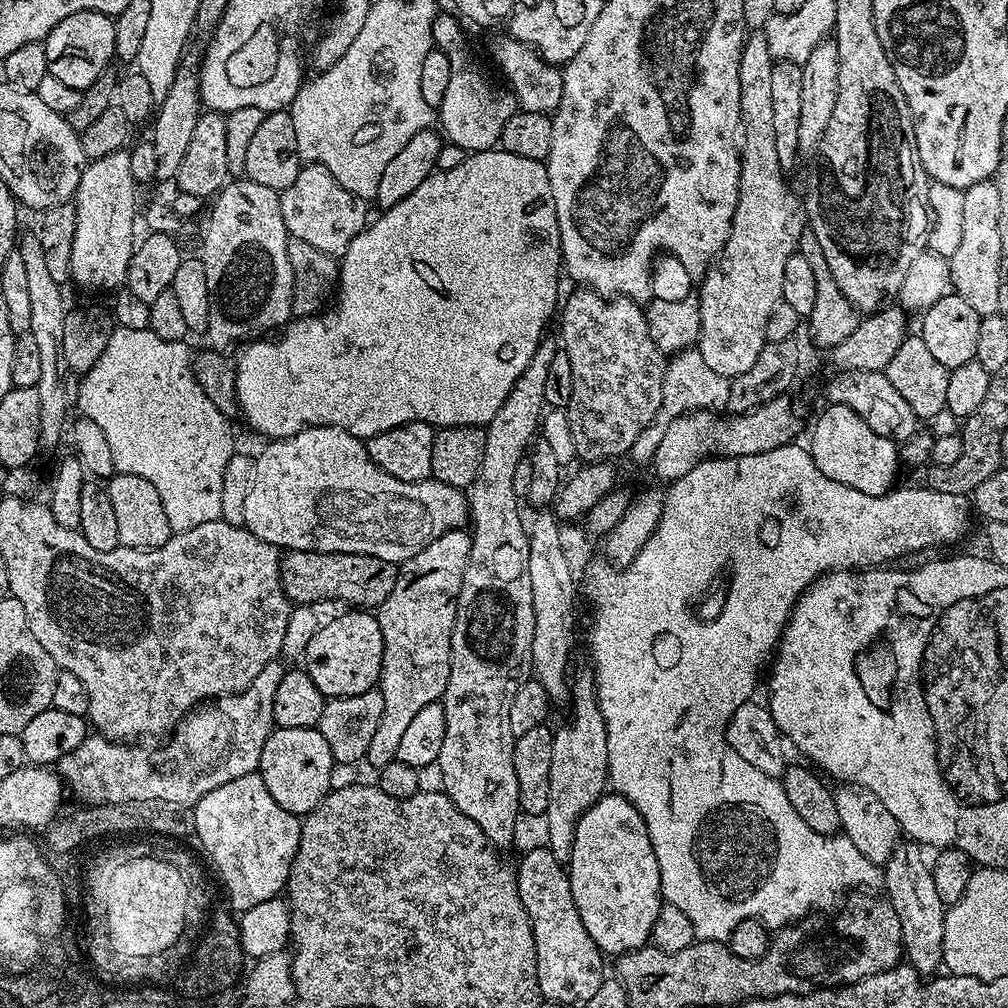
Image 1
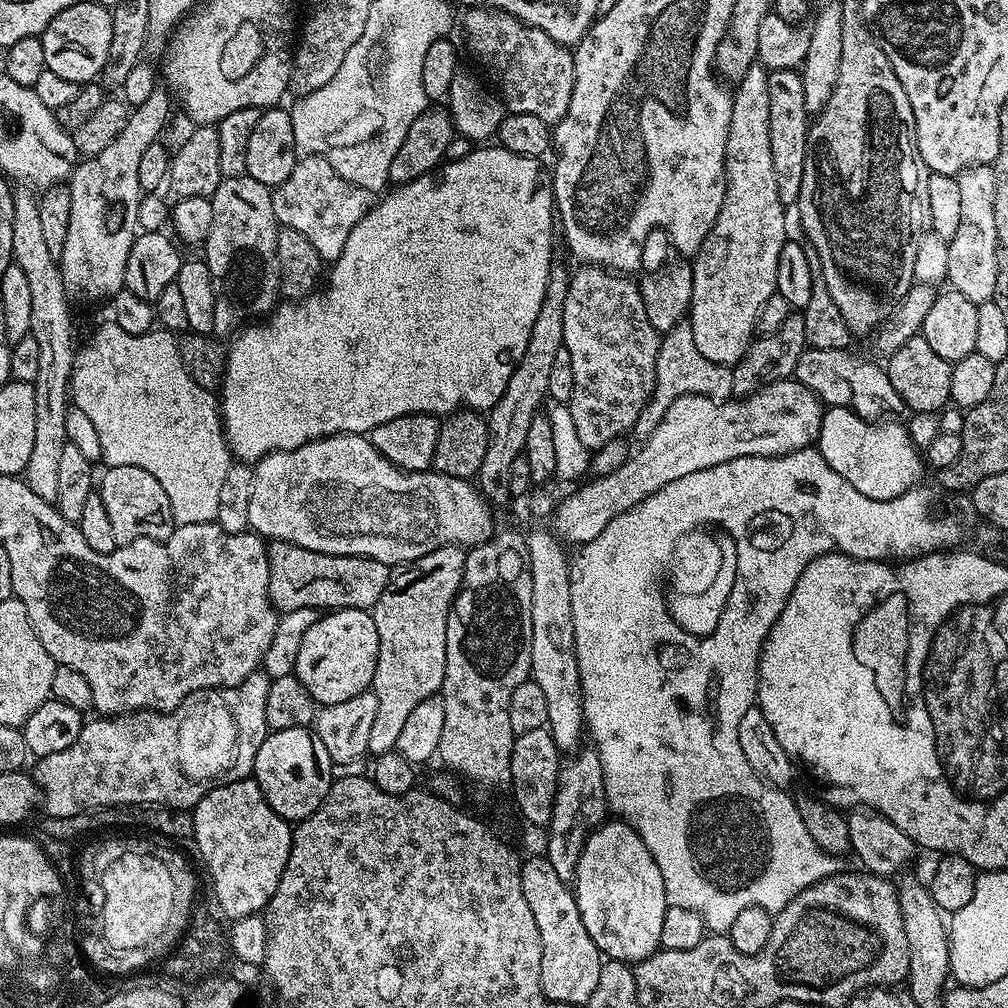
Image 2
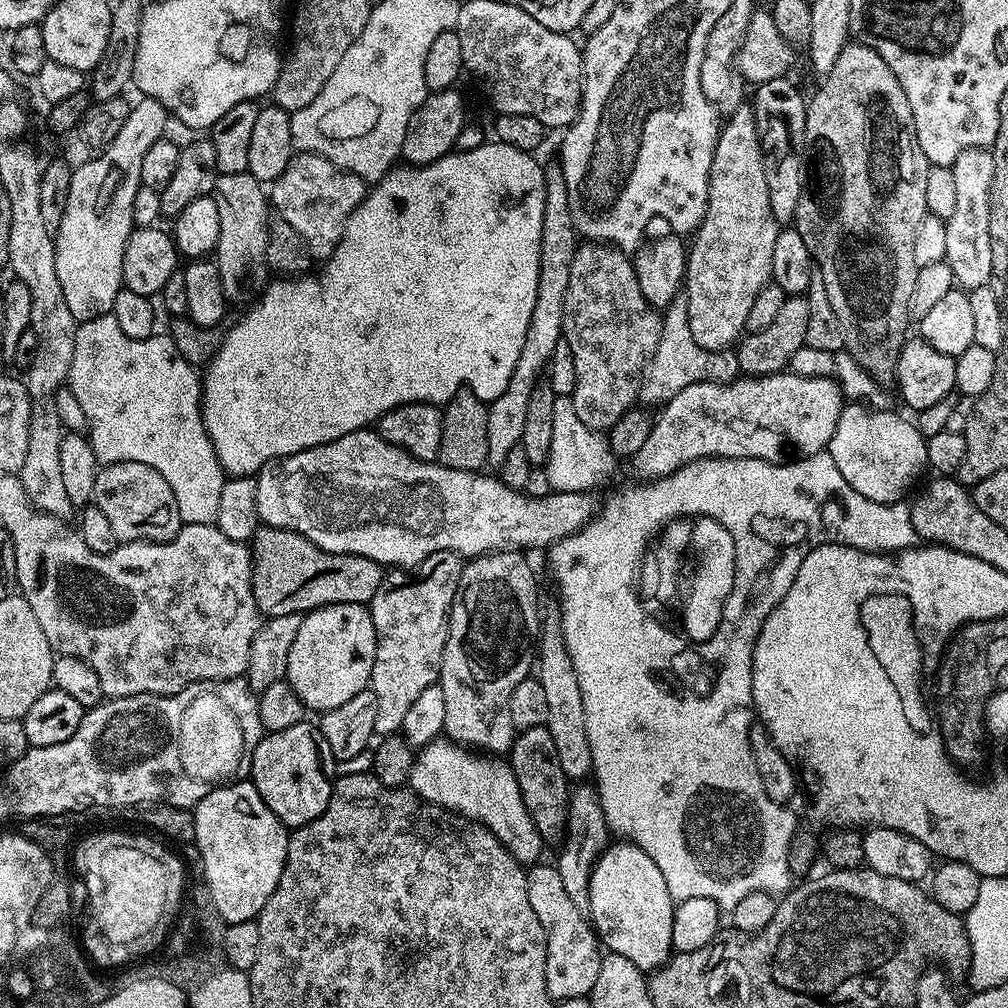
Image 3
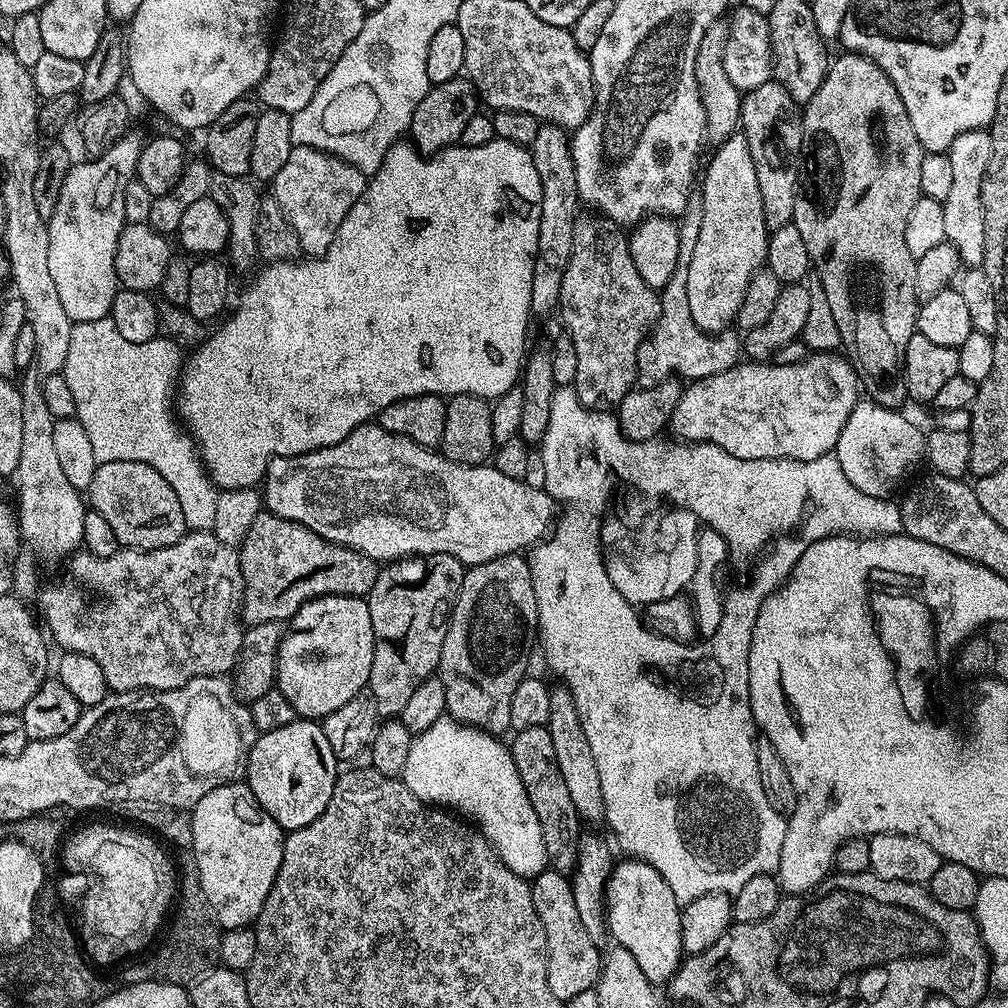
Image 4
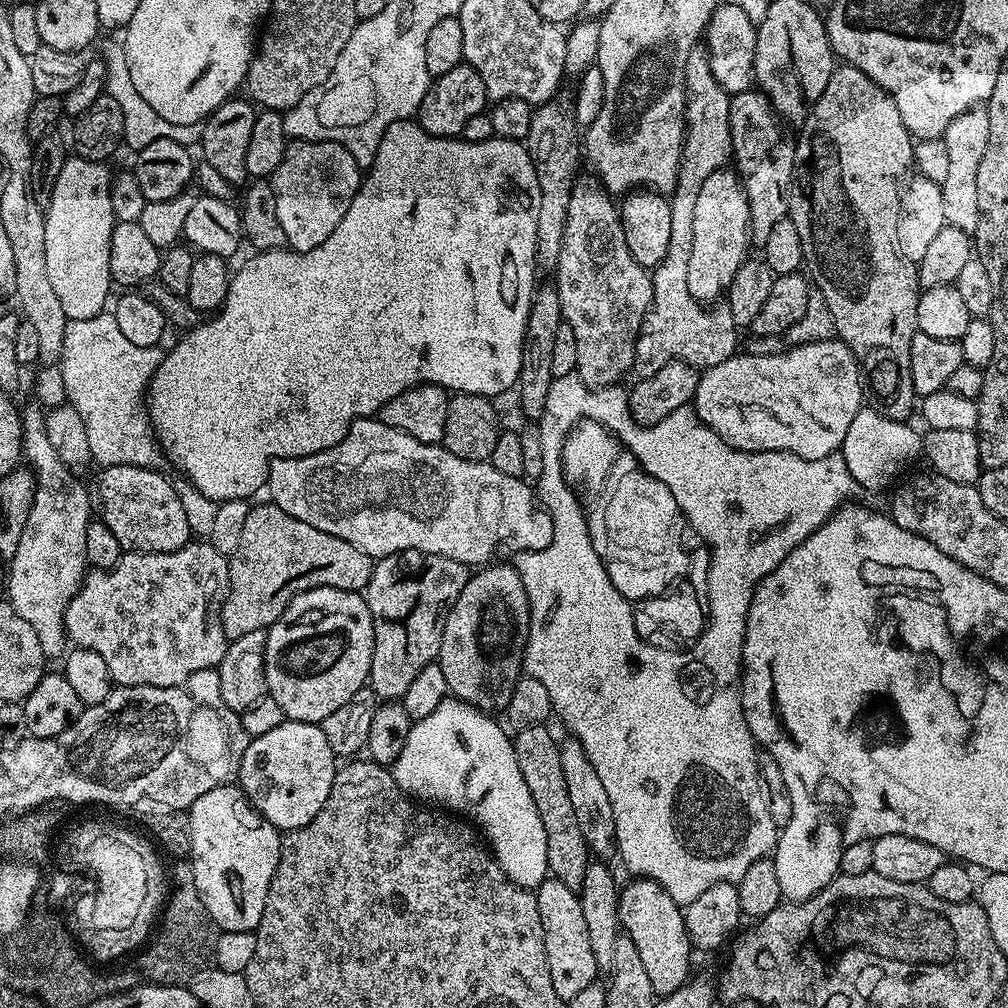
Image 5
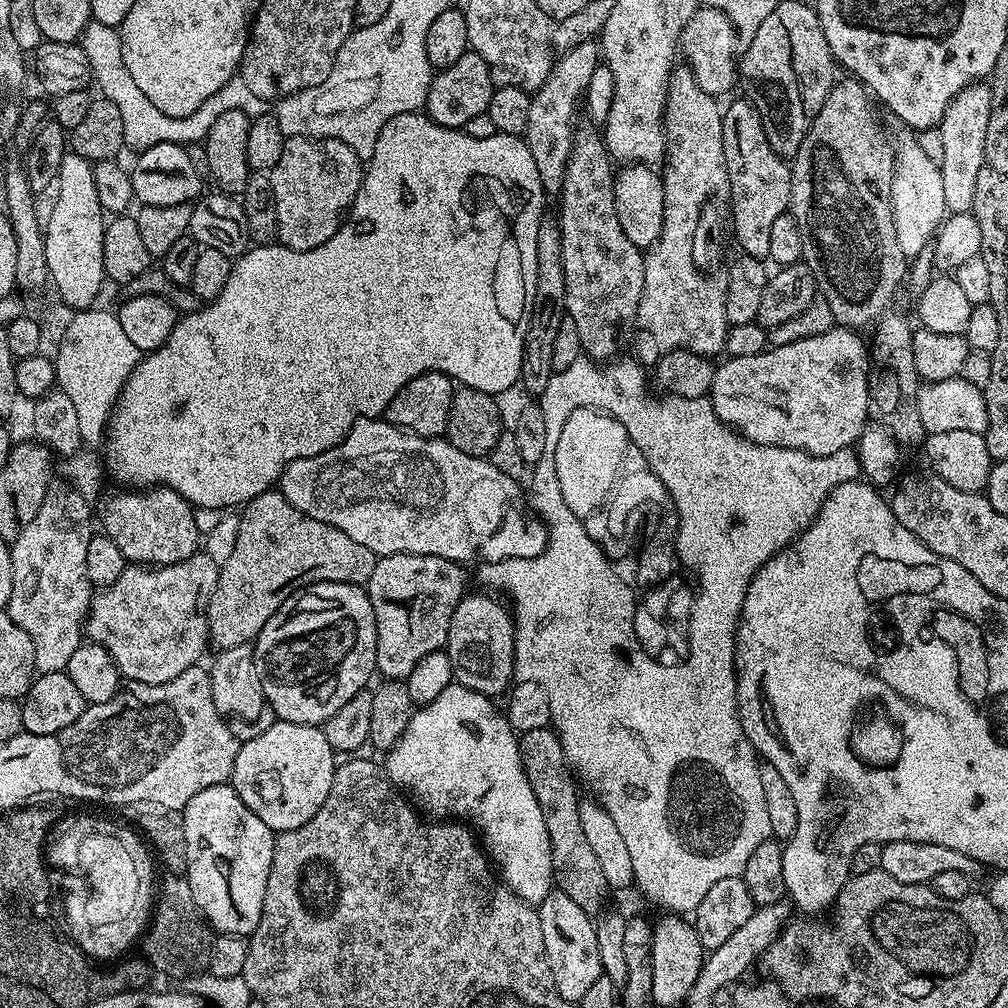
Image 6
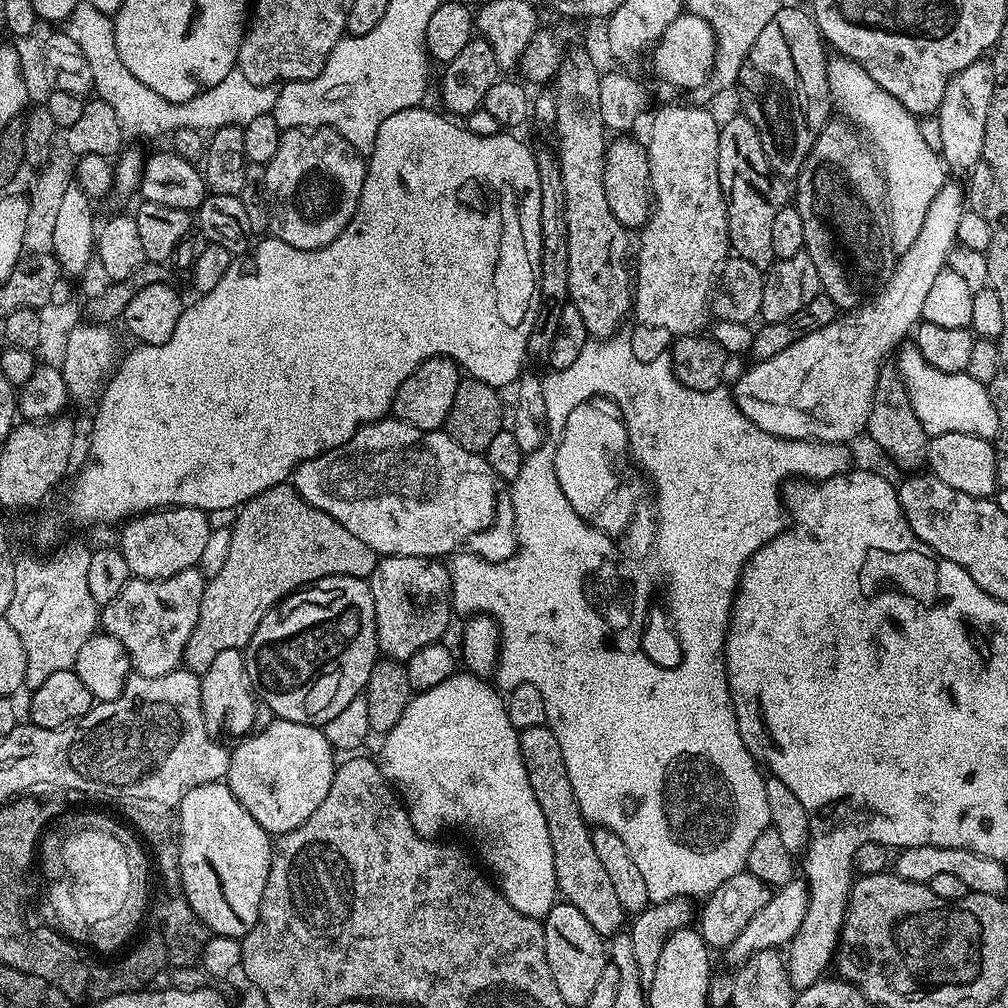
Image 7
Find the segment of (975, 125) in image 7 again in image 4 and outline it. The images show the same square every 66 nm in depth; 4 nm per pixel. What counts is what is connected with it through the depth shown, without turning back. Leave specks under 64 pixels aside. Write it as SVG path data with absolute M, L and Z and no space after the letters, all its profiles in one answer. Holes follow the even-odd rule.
M988 130L958 134L946 153L954 175L950 195L942 201L946 222L944 238L954 246L954 250L958 250L961 265L968 268L981 267L986 254L986 214L982 210L982 178L990 166L991 153L992 133Z

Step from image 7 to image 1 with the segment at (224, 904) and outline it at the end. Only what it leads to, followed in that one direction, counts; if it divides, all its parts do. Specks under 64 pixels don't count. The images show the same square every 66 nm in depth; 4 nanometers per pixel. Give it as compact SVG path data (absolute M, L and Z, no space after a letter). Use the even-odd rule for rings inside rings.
M259 771L246 774L242 778L234 778L234 782L218 786L218 790L210 790L206 798L194 805L194 822L195 839L200 840L201 846L212 855L212 860L220 871L220 880L228 891L227 903L237 913L250 910L250 906L258 906L258 902L275 900L285 891L290 866L298 854L302 820L290 810L282 810L282 806L274 802L270 790L266 790L266 782L262 782Z

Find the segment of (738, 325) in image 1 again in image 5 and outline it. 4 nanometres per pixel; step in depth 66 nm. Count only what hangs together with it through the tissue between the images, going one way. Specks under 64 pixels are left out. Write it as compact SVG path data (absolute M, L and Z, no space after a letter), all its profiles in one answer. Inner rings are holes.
M720 168L702 182L698 202L694 205L694 246L690 246L690 266L686 269L690 294L701 302L719 301L734 282L734 274L738 274L745 260L749 259L748 244L750 206L744 187L735 171Z

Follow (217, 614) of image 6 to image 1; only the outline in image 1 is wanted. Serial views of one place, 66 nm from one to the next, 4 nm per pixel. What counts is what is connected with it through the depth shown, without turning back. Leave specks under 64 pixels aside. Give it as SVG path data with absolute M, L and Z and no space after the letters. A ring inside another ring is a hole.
M285 551L280 561L282 586L293 605L341 600L356 610L376 610L394 590L397 571L397 565L382 558L349 552Z

